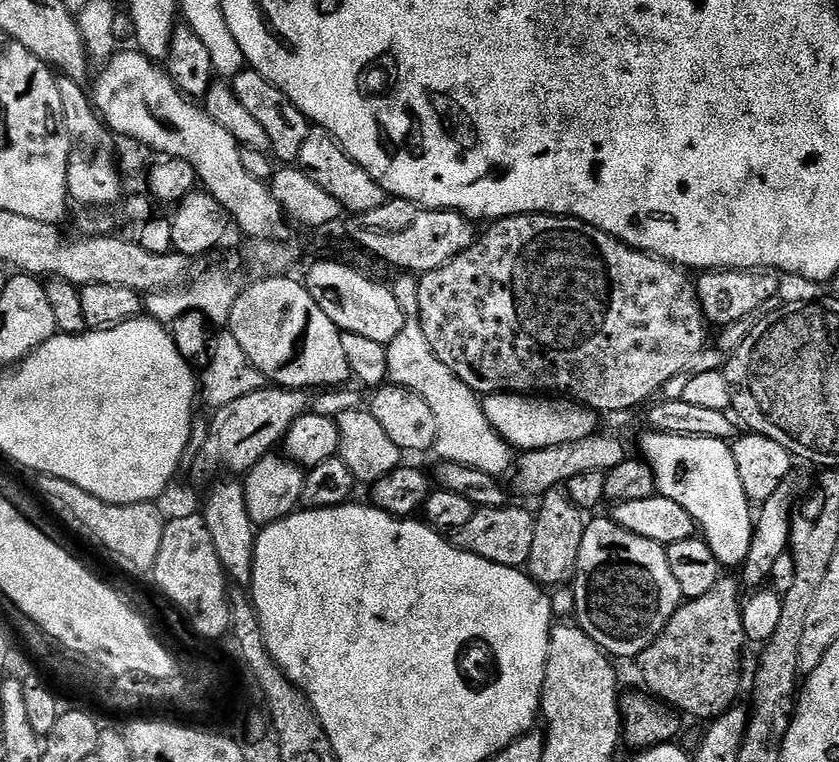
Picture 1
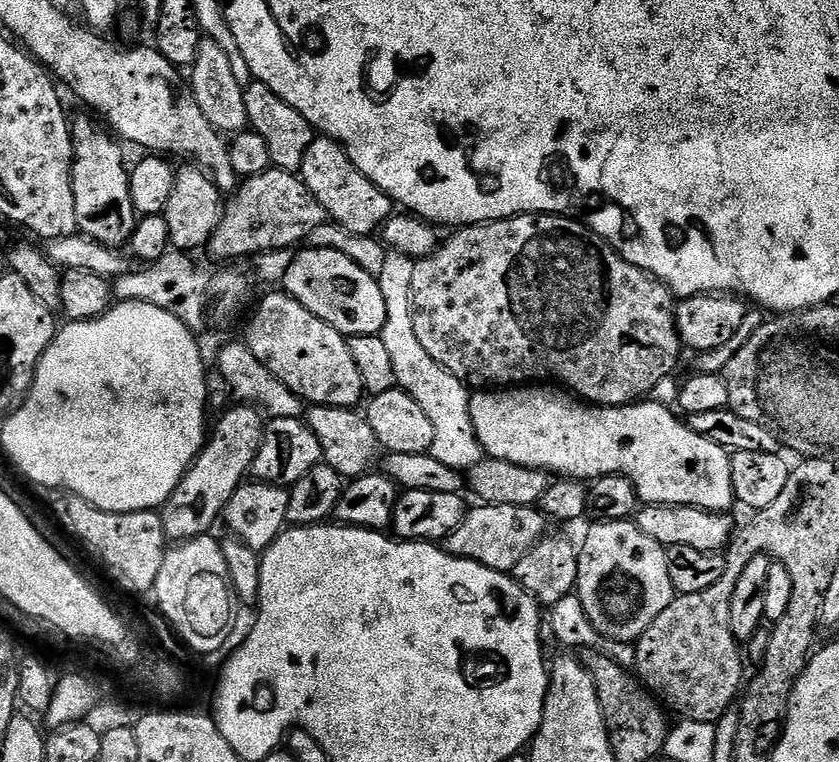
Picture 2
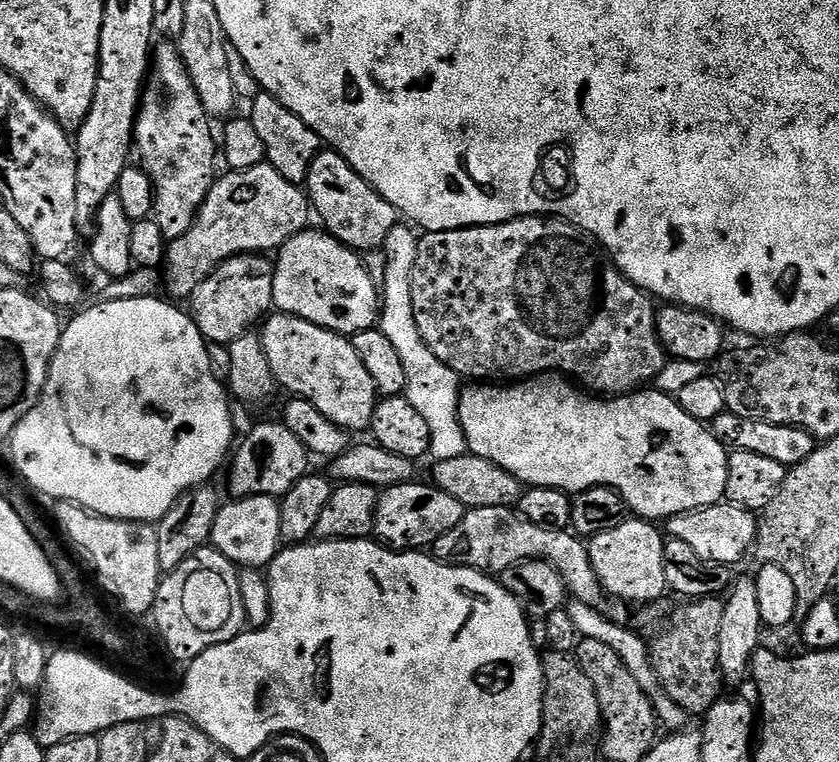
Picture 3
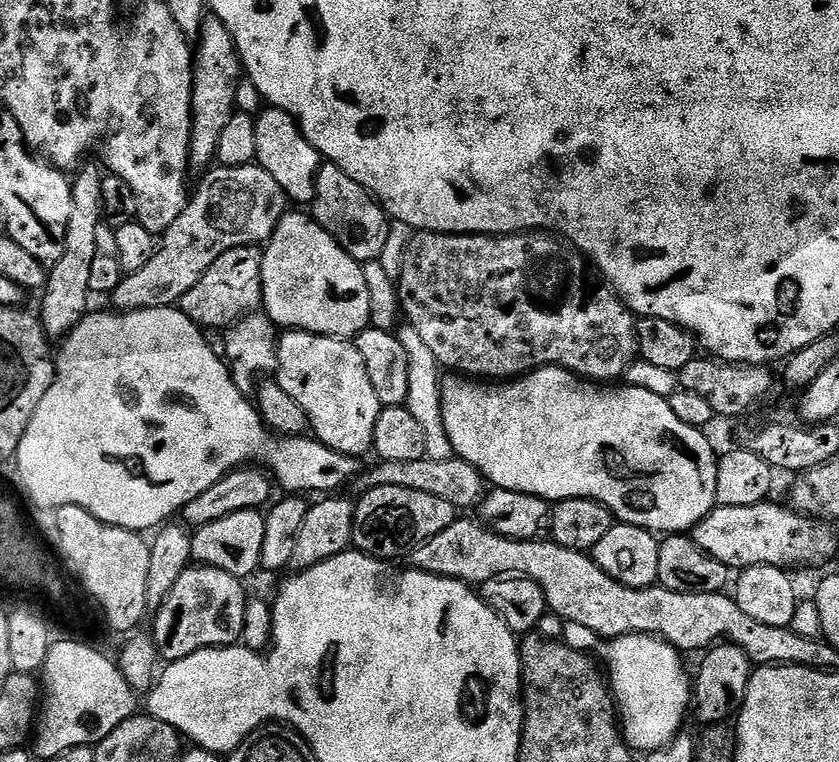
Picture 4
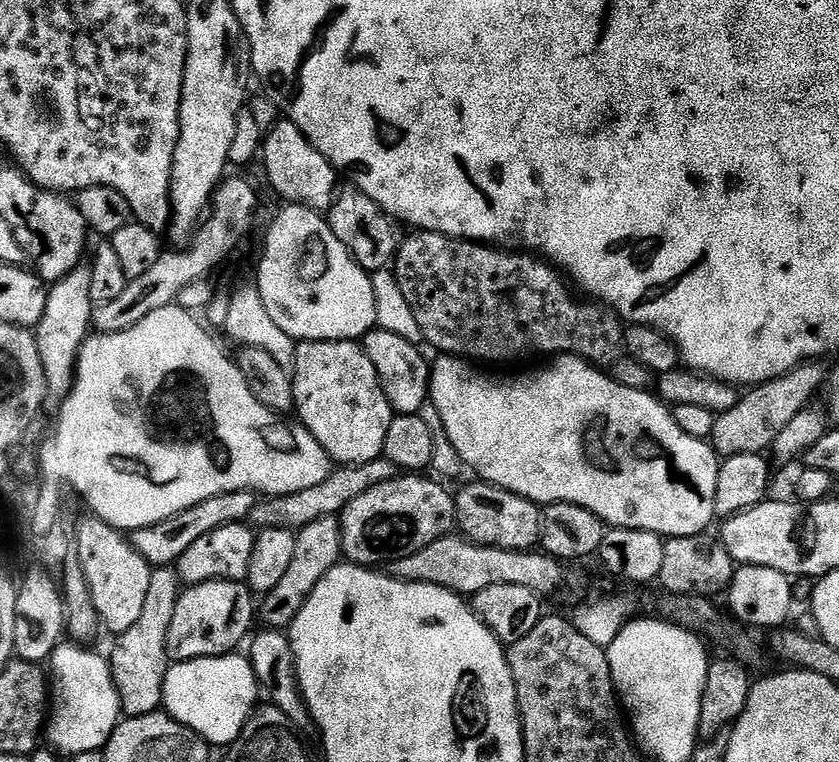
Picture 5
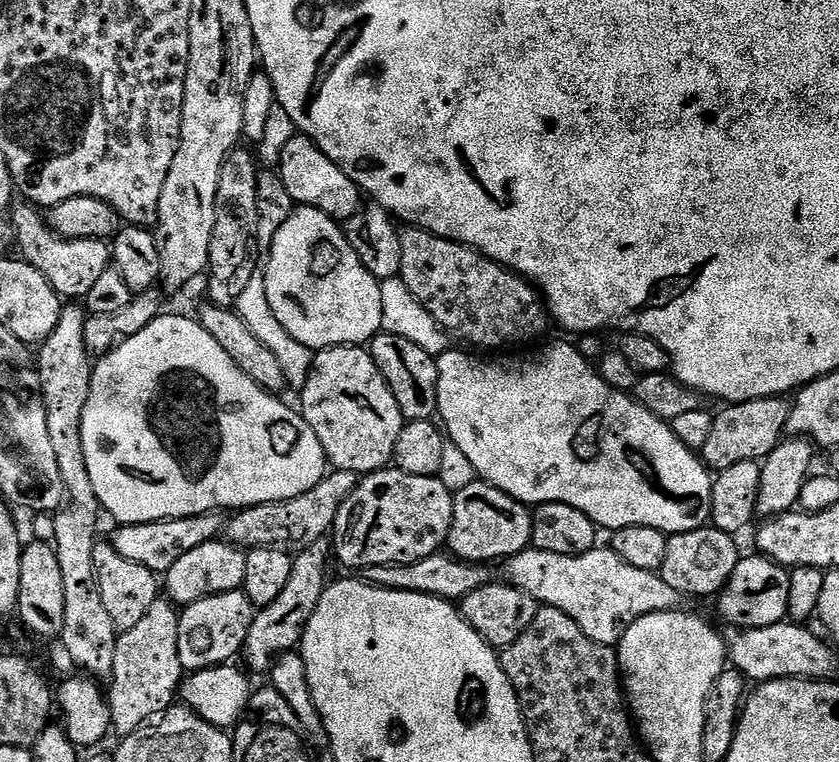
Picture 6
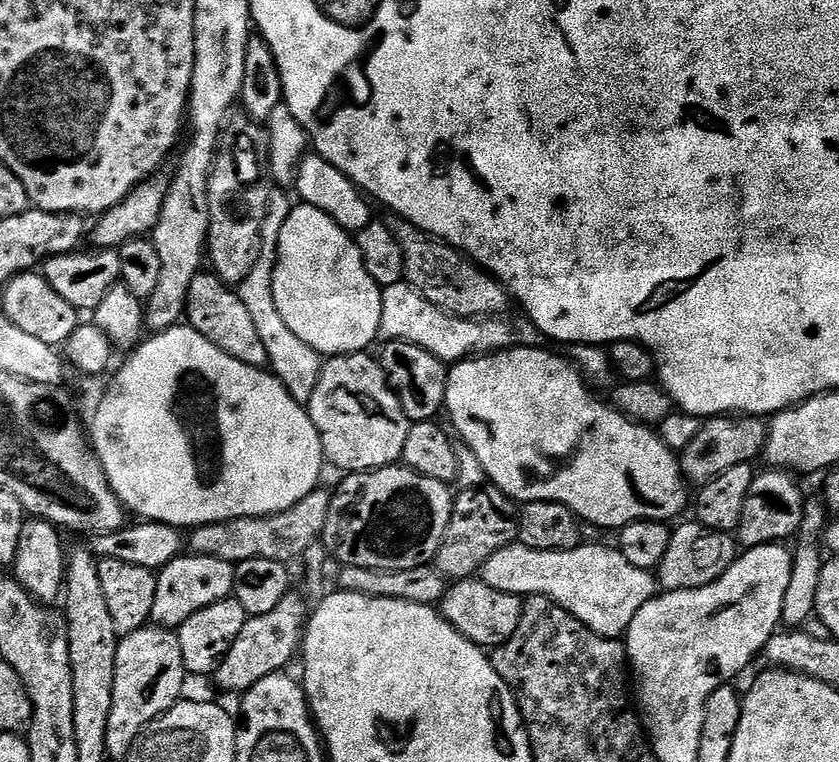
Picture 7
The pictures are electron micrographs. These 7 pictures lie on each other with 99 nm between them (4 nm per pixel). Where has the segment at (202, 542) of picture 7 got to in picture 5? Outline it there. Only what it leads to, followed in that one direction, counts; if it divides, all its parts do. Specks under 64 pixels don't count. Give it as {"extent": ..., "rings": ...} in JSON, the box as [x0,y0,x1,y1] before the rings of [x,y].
{"extent":[251,458,398,530],"rings":[[[383,458],[365,464],[337,467],[326,478],[326,482],[318,482],[318,486],[310,486],[310,490],[298,490],[298,494],[261,499],[251,514],[251,527],[256,530],[266,528],[299,530],[310,526],[312,522],[318,522],[320,518],[339,517],[344,508],[350,506],[350,502],[354,502],[354,498],[362,498],[366,490],[387,480],[394,480],[397,475],[398,469],[389,460]]]}

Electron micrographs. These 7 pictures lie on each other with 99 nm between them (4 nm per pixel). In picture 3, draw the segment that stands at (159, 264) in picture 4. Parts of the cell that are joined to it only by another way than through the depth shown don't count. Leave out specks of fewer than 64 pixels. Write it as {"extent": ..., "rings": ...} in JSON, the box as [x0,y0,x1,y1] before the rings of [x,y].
{"extent":[164,162,312,299],"rings":[[[263,162],[250,169],[227,171],[219,175],[212,184],[210,194],[206,202],[200,208],[195,223],[190,230],[182,236],[169,243],[168,253],[165,256],[164,288],[178,298],[189,299],[193,296],[198,286],[206,281],[208,277],[220,267],[226,259],[240,254],[261,253],[268,254],[277,251],[298,233],[309,227],[309,220],[312,219],[311,201],[307,193],[294,183],[279,174],[272,164]]]}

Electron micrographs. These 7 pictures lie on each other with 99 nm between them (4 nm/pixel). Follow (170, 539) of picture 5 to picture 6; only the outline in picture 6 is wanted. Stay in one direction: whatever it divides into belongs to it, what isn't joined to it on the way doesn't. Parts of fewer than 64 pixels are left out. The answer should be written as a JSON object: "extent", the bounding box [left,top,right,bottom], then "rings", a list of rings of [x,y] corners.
{"extent":[110,512,226,574],"rings":[[[207,512],[197,516],[187,516],[181,520],[155,520],[154,522],[142,522],[141,524],[121,524],[110,536],[110,543],[122,558],[130,558],[130,562],[138,562],[146,566],[146,570],[163,574],[178,562],[178,558],[190,554],[206,542],[217,539],[224,531],[226,523],[223,515],[216,512]]]}

